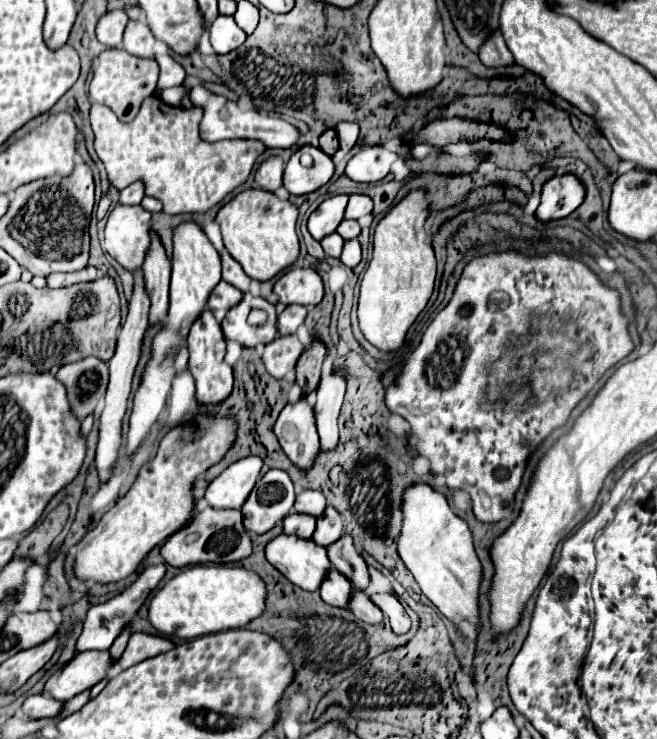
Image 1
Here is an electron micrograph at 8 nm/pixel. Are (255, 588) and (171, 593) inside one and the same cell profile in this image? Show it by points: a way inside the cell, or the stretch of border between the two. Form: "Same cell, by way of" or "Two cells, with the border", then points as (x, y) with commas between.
Same cell, by way of (237, 595), (170, 588)

